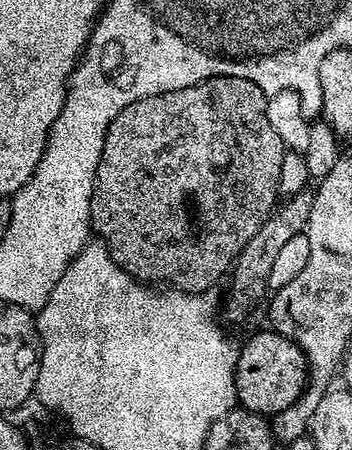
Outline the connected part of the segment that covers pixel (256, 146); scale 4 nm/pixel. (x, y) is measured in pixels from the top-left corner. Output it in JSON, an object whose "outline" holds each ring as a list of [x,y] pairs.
{"outline":[[[213,76],[210,80],[199,82],[195,86],[187,86],[183,90],[171,90],[163,94],[155,94],[151,98],[143,98],[131,102],[109,124],[103,142],[103,154],[99,158],[99,166],[95,174],[95,186],[91,194],[91,214],[89,222],[96,239],[104,244],[111,258],[127,274],[131,274],[142,282],[156,282],[168,286],[178,292],[207,292],[214,287],[213,283],[221,275],[232,269],[237,256],[255,238],[259,226],[267,222],[273,209],[279,203],[279,174],[282,161],[287,151],[283,138],[275,134],[271,122],[267,122],[267,93],[259,90],[255,82],[247,82],[247,78],[231,78],[230,76]]]}

